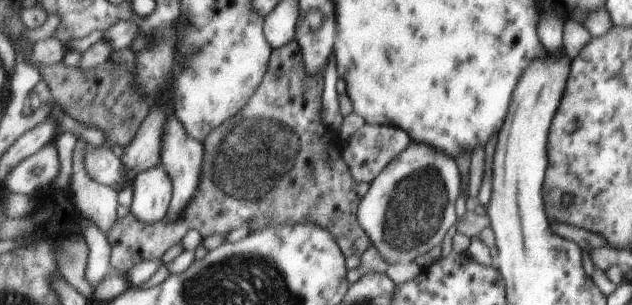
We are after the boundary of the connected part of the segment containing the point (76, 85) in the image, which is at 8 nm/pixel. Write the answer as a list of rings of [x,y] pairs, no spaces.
[[[130,47],[112,52],[112,56],[105,64],[93,70],[81,70],[63,64],[45,65],[32,64],[41,72],[52,100],[65,110],[71,117],[88,127],[99,128],[103,132],[109,130],[109,112],[115,112],[111,118],[111,144],[115,148],[124,150],[133,142],[134,136],[129,134],[125,126],[141,126],[149,116],[151,103],[143,92],[135,90],[137,80],[137,66],[135,66],[135,51]]]

